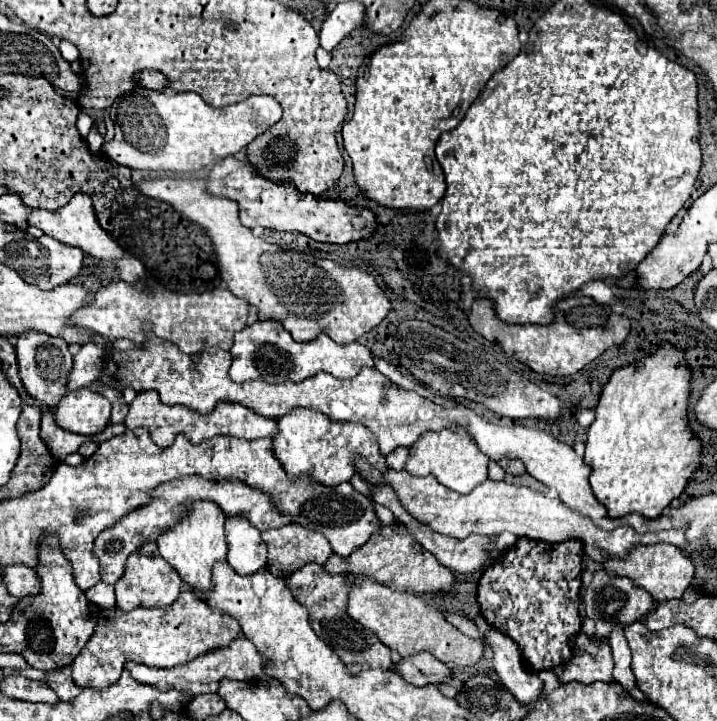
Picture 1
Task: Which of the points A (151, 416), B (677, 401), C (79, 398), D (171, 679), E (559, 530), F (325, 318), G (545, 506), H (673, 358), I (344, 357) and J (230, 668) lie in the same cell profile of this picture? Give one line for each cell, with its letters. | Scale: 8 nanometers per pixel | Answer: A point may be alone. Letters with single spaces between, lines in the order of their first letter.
A
B H
C
D J
E G
F
I

